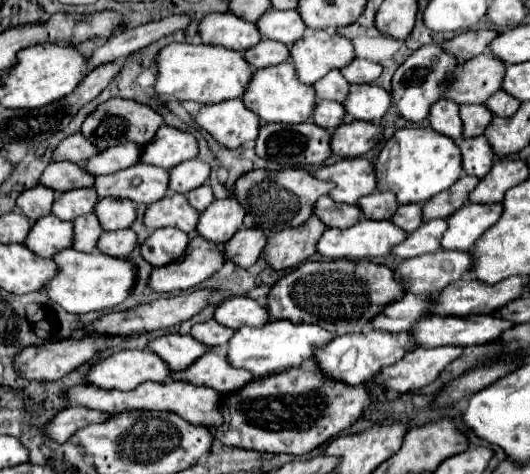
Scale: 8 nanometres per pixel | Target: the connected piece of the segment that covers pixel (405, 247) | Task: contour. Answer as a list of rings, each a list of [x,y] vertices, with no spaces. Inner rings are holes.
[[[429,220],[423,222],[415,232],[411,232],[405,242],[399,242],[391,254],[399,256],[399,258],[413,258],[413,256],[421,256],[427,252],[435,252],[439,250],[439,240],[445,232],[445,220]]]

